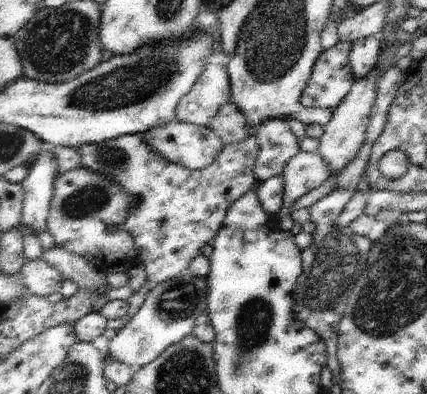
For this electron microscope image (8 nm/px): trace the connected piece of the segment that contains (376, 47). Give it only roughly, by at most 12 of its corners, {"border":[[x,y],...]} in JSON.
{"border":[[383,34],[356,42],[351,56],[356,82],[376,70]]}

